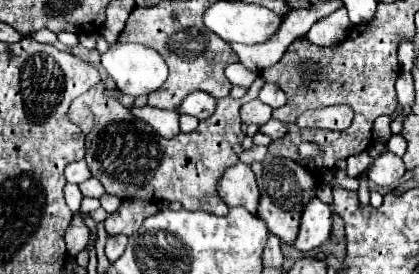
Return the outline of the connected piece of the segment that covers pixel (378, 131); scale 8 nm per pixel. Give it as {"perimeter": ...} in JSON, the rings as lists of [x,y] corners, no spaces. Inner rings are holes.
{"perimeter":[[[397,108],[395,114],[391,114],[391,116],[381,116],[381,118],[375,120],[375,126],[373,126],[373,138],[375,138],[377,142],[383,142],[383,144],[389,142],[389,138],[391,138],[389,122],[391,122],[391,118],[397,116],[397,112],[401,112],[401,108]]]}

